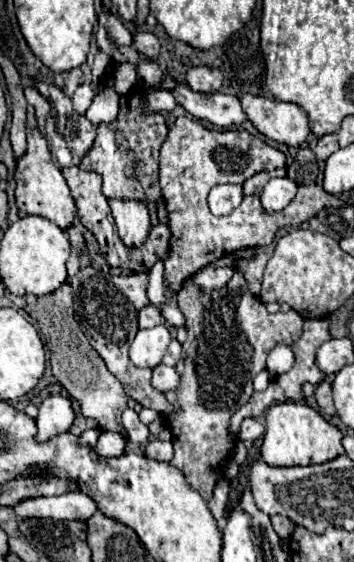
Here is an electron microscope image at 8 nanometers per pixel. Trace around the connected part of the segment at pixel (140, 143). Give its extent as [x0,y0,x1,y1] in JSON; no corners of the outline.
[79,85,168,201]

